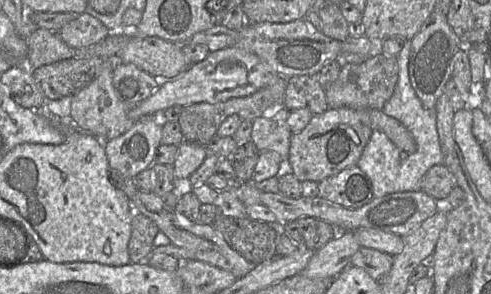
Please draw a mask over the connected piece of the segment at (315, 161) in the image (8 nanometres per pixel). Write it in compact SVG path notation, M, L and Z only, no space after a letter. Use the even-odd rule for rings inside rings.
M328 108L312 116L308 125L300 132L292 134L286 168L300 181L321 180L358 164L373 128L370 109Z

